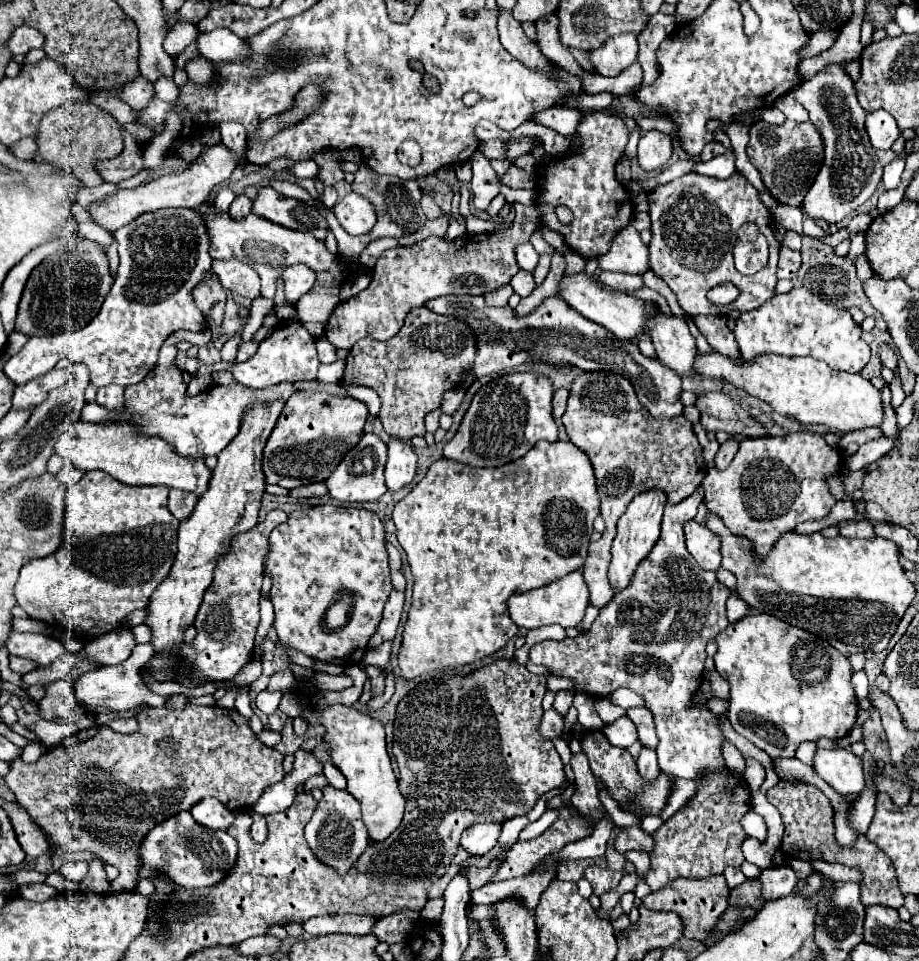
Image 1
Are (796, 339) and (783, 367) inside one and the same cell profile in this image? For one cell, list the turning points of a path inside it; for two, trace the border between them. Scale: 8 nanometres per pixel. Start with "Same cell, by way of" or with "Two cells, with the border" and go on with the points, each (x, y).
Two cells, with the border (740, 355), (747, 359), (768, 354), (779, 354), (787, 357), (812, 357), (826, 362), (832, 370), (860, 373)

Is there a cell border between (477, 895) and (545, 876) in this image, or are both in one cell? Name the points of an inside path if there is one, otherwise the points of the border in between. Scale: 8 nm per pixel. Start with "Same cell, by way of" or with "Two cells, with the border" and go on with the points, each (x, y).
Same cell, by way of (485, 898), (513, 886)

